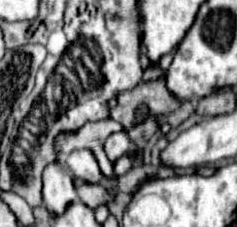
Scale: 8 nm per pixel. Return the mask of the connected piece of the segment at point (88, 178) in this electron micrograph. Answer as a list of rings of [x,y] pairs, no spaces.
[[[88,148],[74,150],[66,158],[66,164],[72,168],[76,180],[84,180],[84,182],[90,182],[90,184],[98,184],[102,180],[102,172],[100,172],[100,166],[96,162],[96,156]]]

